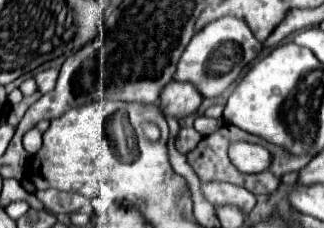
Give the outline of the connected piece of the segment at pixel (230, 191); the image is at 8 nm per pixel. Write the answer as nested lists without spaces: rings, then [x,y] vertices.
[[[208,181],[208,183],[200,183],[200,191],[206,197],[206,201],[212,205],[234,203],[236,207],[242,207],[242,211],[252,211],[256,203],[256,197],[250,191],[246,191],[244,187],[232,185],[232,183]]]

